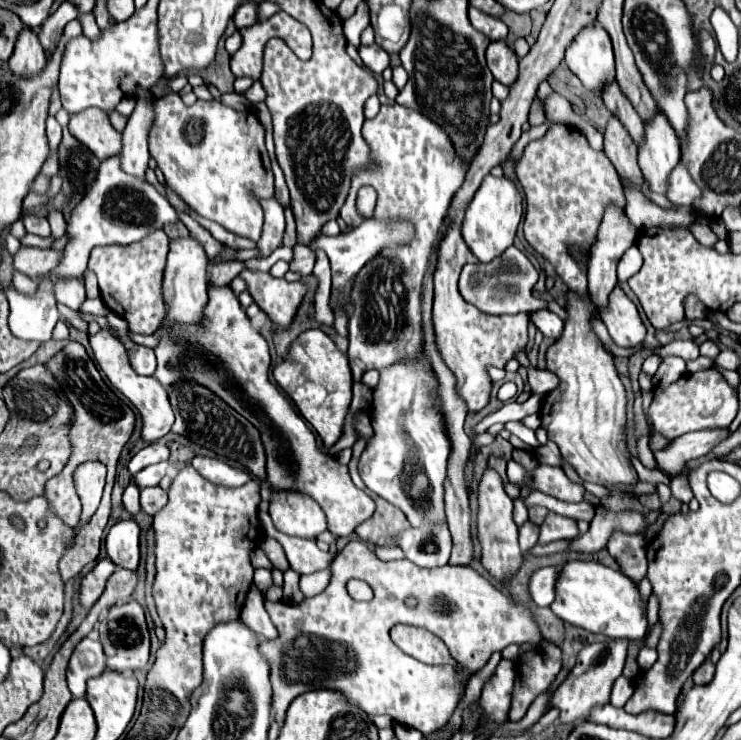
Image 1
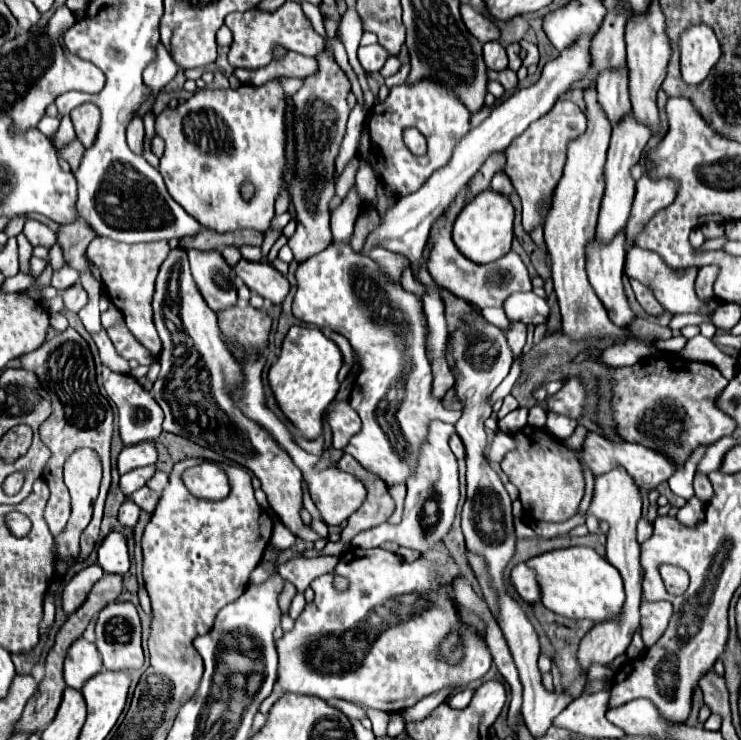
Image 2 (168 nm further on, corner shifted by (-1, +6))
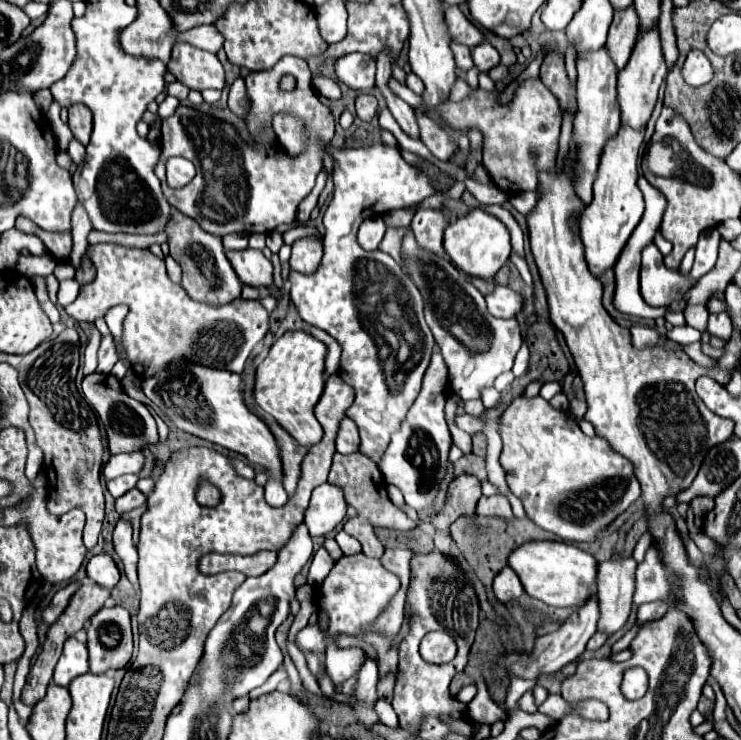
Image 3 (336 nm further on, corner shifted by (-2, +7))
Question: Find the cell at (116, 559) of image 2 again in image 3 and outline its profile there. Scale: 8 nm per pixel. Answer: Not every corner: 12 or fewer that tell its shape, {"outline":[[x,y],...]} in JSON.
{"outline":[[97,554],[89,560],[87,576],[103,588],[119,582],[113,558]]}

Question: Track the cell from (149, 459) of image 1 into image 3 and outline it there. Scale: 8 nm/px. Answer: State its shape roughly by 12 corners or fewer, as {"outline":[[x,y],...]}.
{"outline":[[141,452],[115,454],[103,466],[103,478],[137,474]]}

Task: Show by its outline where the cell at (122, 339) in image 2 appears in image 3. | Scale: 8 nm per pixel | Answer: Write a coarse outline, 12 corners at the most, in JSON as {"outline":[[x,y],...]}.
{"outline":[[103,338],[95,372],[109,374],[117,362],[115,344]]}

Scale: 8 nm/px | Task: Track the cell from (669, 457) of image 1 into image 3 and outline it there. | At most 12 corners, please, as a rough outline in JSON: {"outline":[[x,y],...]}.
{"outline":[[541,396],[499,418],[531,522],[595,542],[641,496],[629,462]]}

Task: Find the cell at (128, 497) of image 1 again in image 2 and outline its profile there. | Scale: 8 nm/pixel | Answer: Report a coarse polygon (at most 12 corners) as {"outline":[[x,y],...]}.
{"outline":[[126,499],[120,507],[118,521],[124,527],[134,527],[140,507]]}

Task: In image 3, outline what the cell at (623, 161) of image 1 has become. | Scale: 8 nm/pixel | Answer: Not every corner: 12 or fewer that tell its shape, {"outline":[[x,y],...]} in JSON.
{"outline":[[633,4],[613,16],[605,48],[619,70],[629,60],[639,20]]}

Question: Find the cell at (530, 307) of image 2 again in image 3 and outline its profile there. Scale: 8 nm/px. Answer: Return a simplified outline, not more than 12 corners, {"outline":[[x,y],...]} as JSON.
{"outline":[[507,286],[485,296],[495,318],[519,316],[523,298]]}

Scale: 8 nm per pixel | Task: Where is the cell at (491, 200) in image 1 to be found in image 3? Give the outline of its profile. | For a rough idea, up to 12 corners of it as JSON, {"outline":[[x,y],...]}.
{"outline":[[475,208],[445,228],[451,262],[493,280],[511,252],[509,230]]}

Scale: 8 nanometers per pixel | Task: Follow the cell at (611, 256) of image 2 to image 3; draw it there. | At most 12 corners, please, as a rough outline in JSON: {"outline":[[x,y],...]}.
{"outline":[[643,130],[605,144],[581,240],[593,276],[613,268],[643,216]]}

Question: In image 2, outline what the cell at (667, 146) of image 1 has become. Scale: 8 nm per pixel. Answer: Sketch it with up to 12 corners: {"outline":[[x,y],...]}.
{"outline":[[652,5],[626,25],[628,79],[636,121],[654,143],[666,135],[656,93],[670,43]]}

